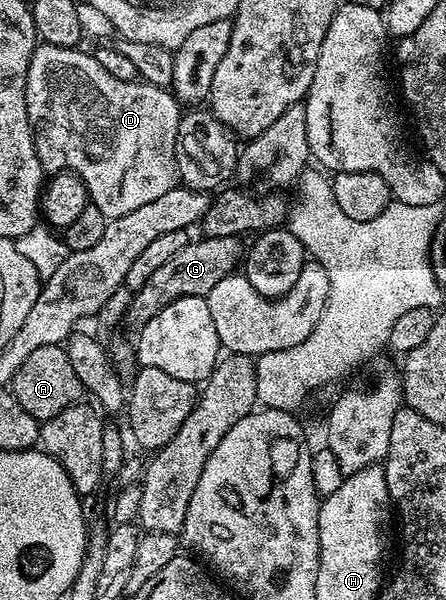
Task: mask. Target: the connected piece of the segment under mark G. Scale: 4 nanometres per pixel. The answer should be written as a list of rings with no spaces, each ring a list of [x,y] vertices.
[[[208,236],[198,239],[192,239],[174,258],[169,258],[169,262],[162,264],[145,281],[145,286],[132,291],[129,310],[125,317],[126,327],[129,326],[132,330],[143,328],[145,322],[153,318],[153,314],[165,310],[169,302],[177,302],[177,298],[182,296],[207,297],[209,290],[213,290],[213,286],[217,286],[221,278],[232,275],[240,267],[245,256],[245,244],[240,237]]]

